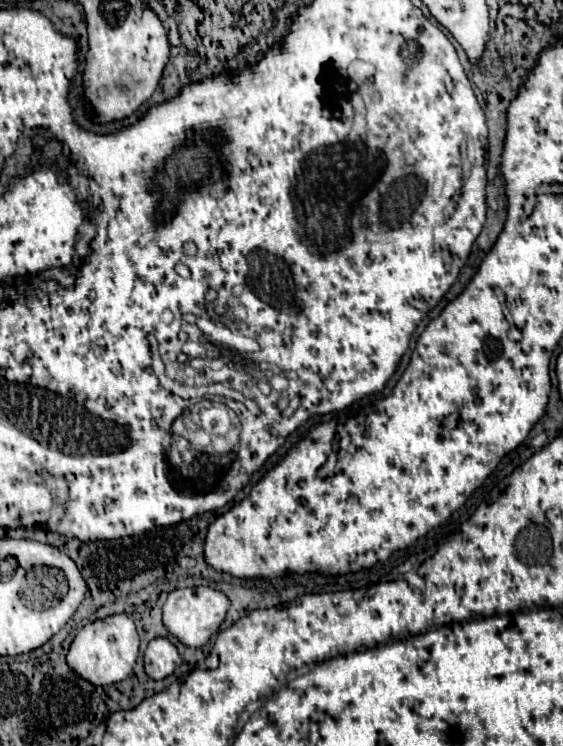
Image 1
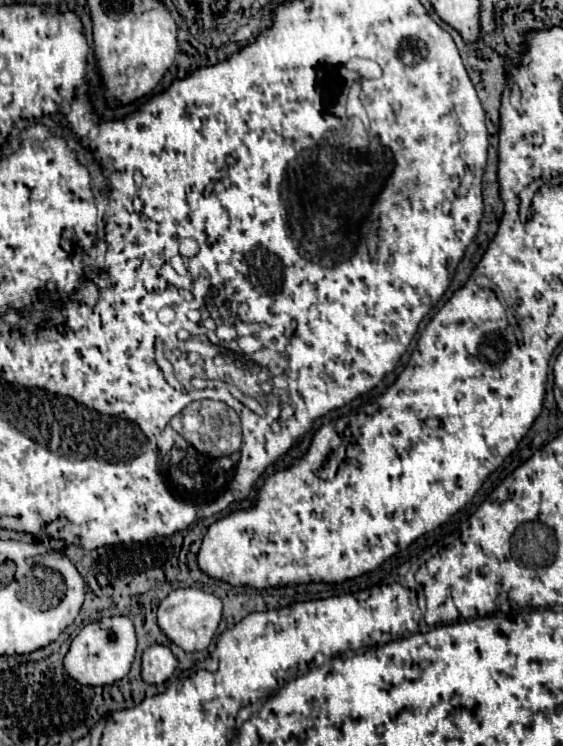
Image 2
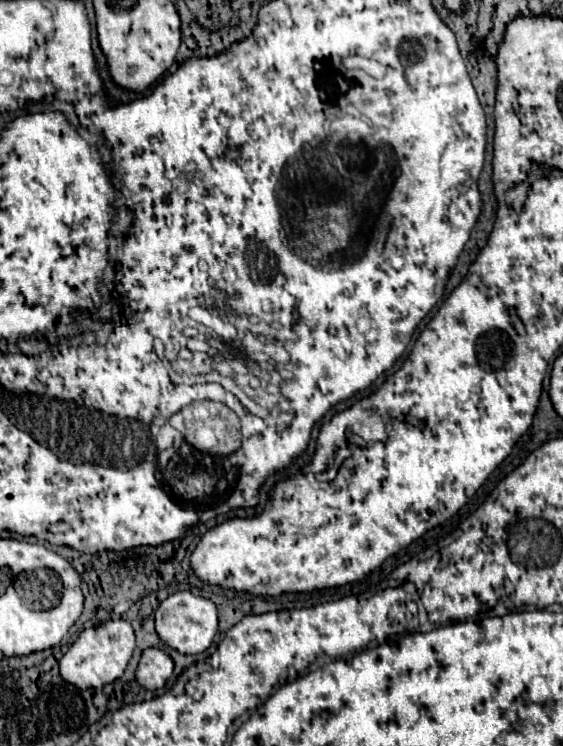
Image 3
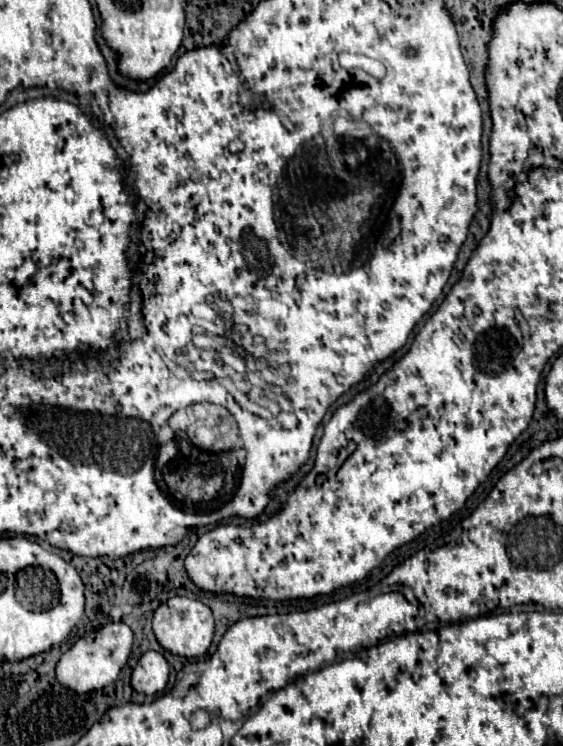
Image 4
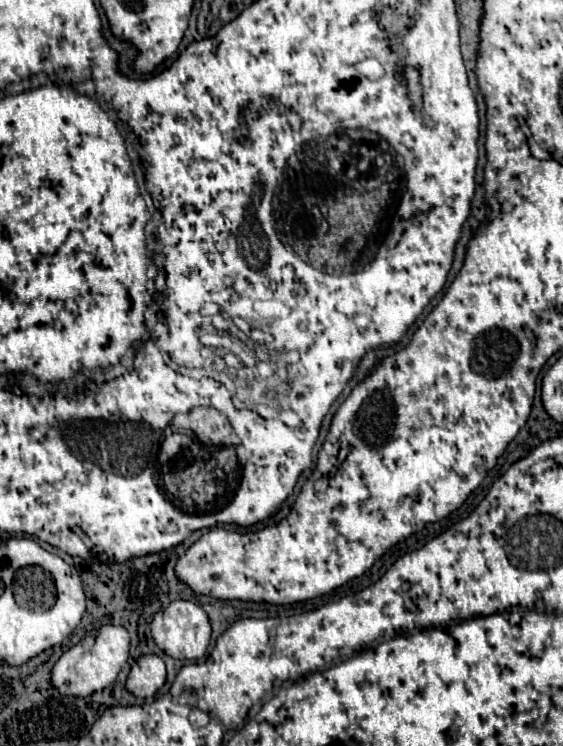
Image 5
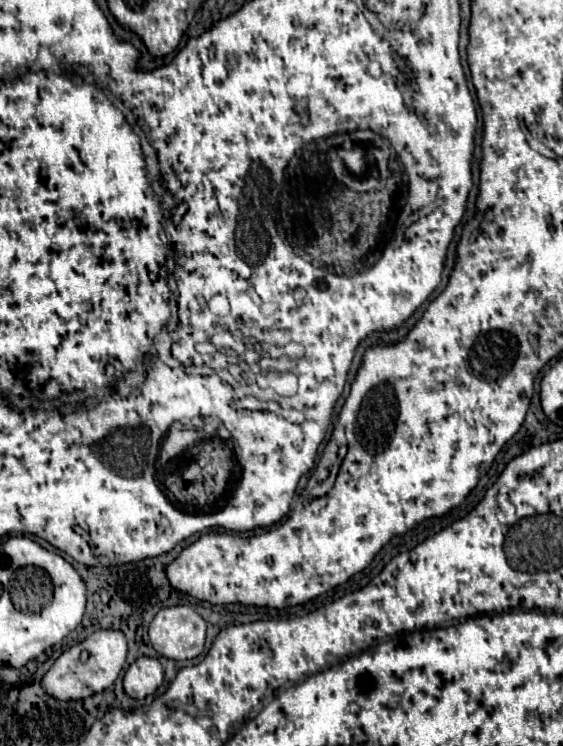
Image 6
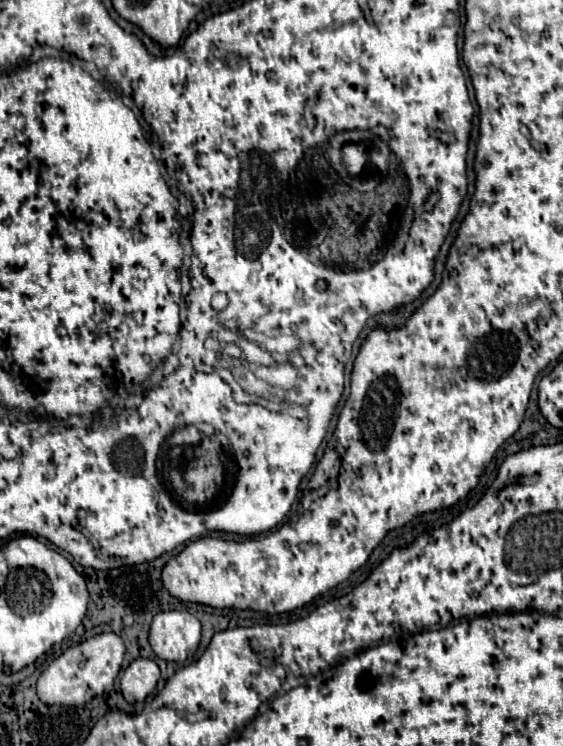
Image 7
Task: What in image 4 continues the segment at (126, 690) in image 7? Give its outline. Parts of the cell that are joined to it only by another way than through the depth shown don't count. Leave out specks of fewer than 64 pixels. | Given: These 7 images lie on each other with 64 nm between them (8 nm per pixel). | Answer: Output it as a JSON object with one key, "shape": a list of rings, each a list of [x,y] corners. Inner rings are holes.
{"shape":[[[146,652],[132,670],[130,684],[136,692],[154,696],[164,690],[168,682],[168,662],[160,652]]]}

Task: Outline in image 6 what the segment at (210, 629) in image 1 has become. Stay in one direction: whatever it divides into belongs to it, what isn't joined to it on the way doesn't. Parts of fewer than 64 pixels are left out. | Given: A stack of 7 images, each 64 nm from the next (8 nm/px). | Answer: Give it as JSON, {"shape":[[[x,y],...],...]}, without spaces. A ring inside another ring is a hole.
{"shape":[[[170,606],[154,616],[148,634],[160,656],[192,660],[204,650],[206,622],[190,606]]]}

